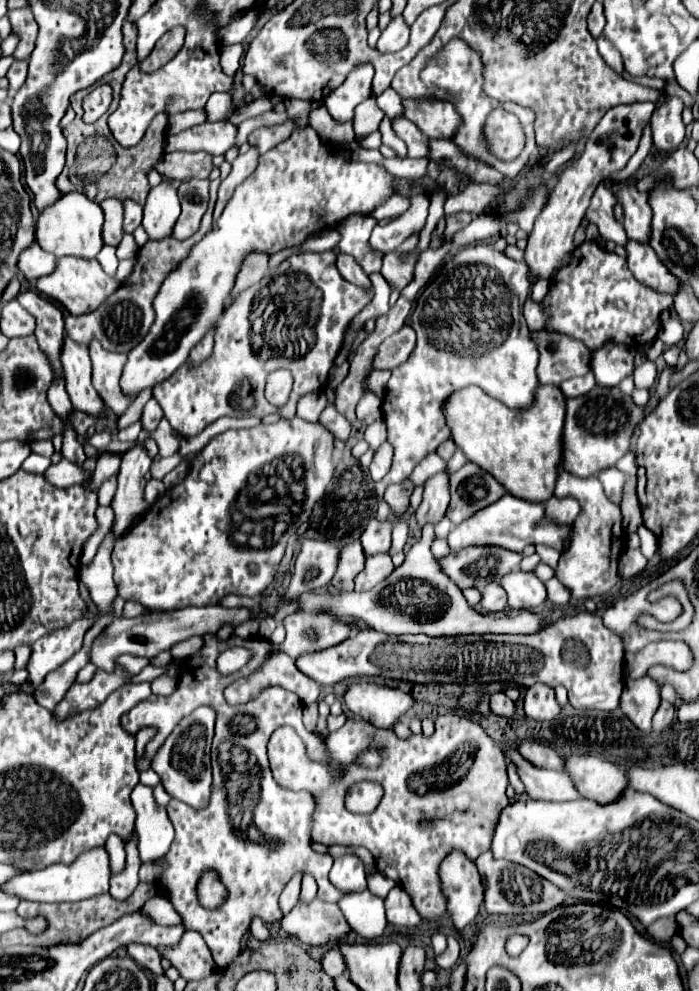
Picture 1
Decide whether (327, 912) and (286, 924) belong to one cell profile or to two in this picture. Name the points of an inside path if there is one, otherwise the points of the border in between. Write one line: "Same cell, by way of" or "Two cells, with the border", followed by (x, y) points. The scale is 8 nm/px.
Same cell, by way of (307, 924)

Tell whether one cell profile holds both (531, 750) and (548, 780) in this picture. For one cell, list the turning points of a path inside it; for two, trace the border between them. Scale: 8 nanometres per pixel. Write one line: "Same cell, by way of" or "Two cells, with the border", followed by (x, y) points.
Two cells, with the border (515, 745), (518, 748), (518, 752), (533, 765), (543, 769), (564, 770)

